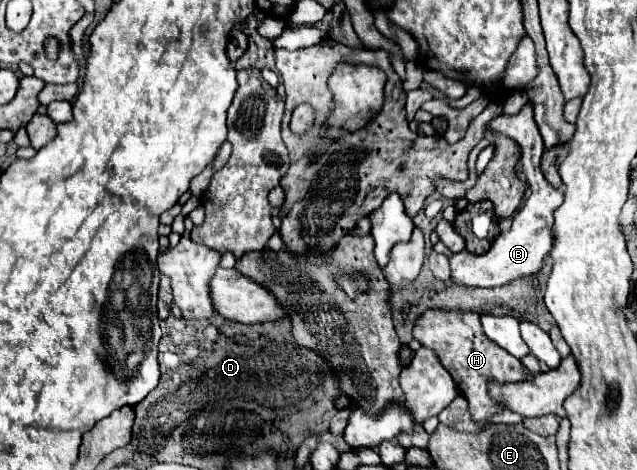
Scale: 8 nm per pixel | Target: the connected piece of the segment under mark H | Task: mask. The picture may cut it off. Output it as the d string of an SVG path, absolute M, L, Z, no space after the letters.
M426 310L414 326L414 338L426 346L432 348L442 364L448 368L448 372L454 376L454 382L460 388L460 394L468 400L470 414L476 422L486 420L492 414L502 412L504 408L490 400L488 394L488 380L494 378L498 382L522 382L528 380L532 374L526 372L522 362L508 354L504 348L500 348L496 342L492 342L482 326L480 326L480 314L478 312L458 312L458 310Z

